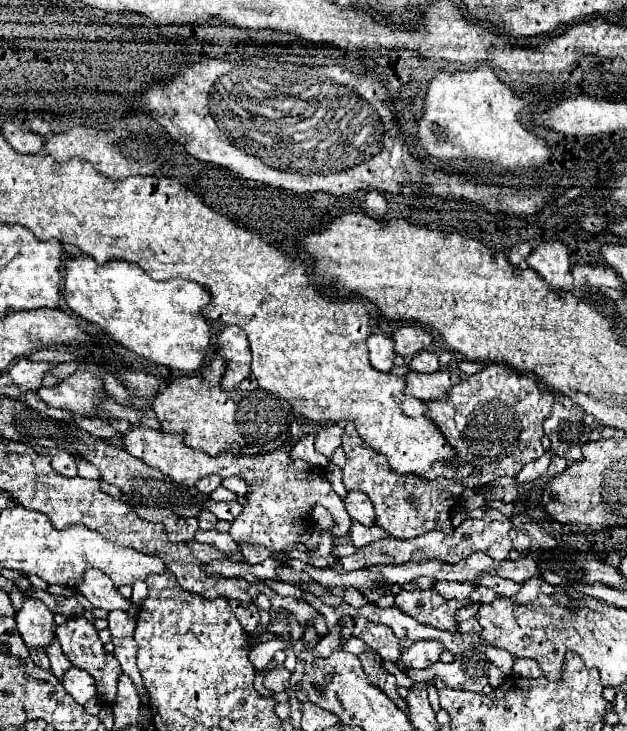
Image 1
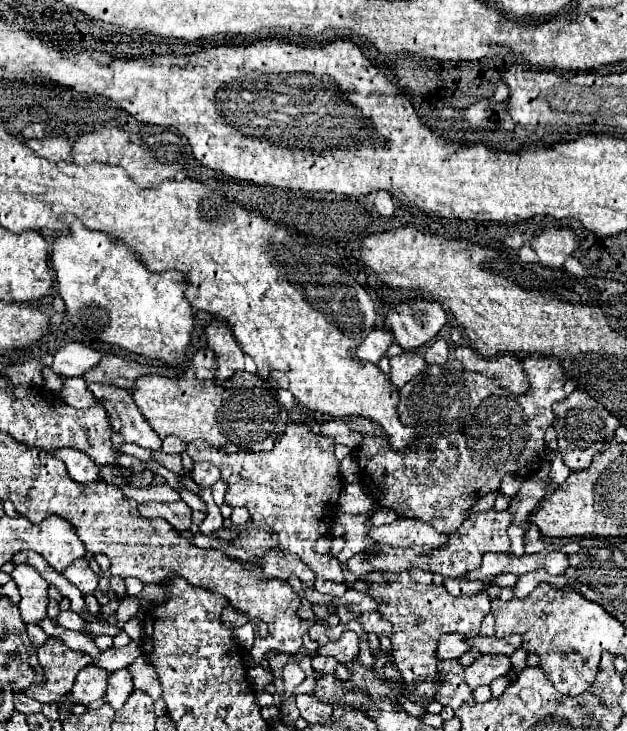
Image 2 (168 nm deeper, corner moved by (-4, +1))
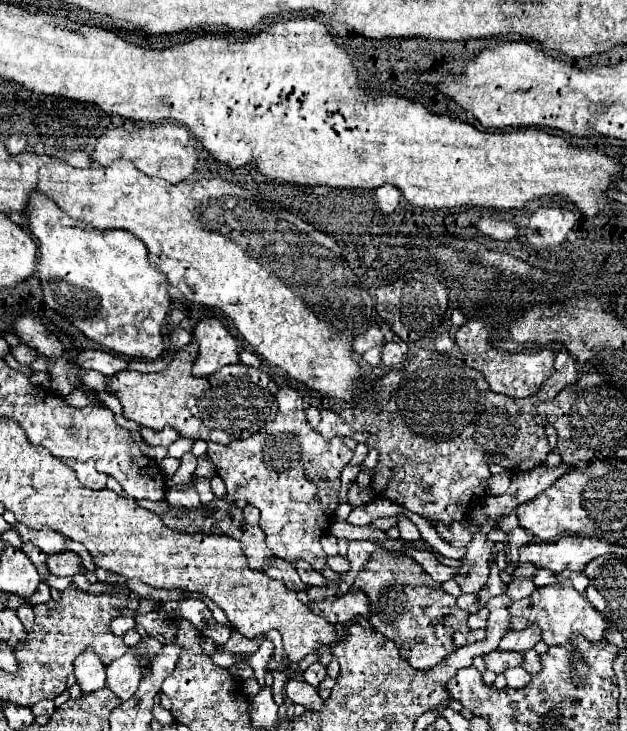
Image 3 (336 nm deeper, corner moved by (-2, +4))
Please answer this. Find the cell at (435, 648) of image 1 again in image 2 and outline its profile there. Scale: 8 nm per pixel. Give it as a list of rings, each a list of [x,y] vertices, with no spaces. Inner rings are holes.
[[[444,634],[438,642],[438,648],[436,648],[436,660],[444,660],[444,658],[460,658],[464,652],[468,652],[468,644],[462,640],[464,636],[462,634]]]

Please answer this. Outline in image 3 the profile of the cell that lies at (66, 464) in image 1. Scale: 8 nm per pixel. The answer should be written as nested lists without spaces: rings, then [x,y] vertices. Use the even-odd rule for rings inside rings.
[[[66,461],[74,471],[76,471],[76,477],[78,477],[78,481],[84,485],[84,487],[88,487],[88,489],[104,489],[106,487],[106,475],[104,473],[98,473],[96,471],[96,467],[94,467],[94,463],[90,463],[90,461],[86,461],[86,463],[78,463],[78,461]]]

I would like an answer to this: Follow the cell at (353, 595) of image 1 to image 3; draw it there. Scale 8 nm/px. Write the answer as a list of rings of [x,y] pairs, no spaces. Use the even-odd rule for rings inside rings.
[[[296,561],[294,567],[296,567],[302,583],[306,583],[306,585],[324,585],[324,577],[318,571],[314,571],[306,561]]]

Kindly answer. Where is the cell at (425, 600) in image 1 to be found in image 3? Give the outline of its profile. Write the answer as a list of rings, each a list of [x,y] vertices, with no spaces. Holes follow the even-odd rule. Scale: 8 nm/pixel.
[[[378,547],[370,555],[364,569],[356,575],[352,589],[368,595],[368,623],[384,637],[392,637],[400,647],[402,657],[406,657],[414,669],[432,669],[438,665],[452,651],[456,651],[452,643],[454,631],[470,631],[466,621],[468,613],[456,605],[456,597],[448,595],[440,583],[426,575],[422,567],[406,553],[396,555]]]

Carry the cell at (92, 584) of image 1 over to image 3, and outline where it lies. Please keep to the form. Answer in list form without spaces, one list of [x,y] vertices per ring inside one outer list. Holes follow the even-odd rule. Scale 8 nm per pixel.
[[[62,551],[62,553],[54,553],[48,555],[48,571],[56,577],[74,577],[76,573],[80,573],[80,557],[76,553],[70,551]]]

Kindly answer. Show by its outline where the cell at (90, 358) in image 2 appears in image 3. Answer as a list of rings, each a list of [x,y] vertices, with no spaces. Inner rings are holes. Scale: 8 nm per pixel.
[[[98,349],[82,351],[80,355],[76,355],[76,363],[86,371],[92,369],[92,371],[98,371],[98,373],[108,375],[108,377],[128,369],[126,359],[122,359],[118,355],[112,355],[112,353],[106,353],[106,351],[98,351]]]

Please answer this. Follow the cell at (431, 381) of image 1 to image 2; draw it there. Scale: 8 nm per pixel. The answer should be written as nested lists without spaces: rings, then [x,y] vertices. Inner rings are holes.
[[[404,352],[402,356],[396,356],[390,360],[390,380],[396,388],[402,388],[404,384],[408,384],[410,380],[418,378],[420,374],[424,374],[426,370],[426,362],[422,356],[414,354],[414,352]]]

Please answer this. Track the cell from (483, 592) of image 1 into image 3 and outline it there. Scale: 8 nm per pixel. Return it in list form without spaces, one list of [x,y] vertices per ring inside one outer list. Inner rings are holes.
[[[522,579],[522,581],[512,581],[506,589],[506,595],[512,599],[512,601],[518,601],[518,599],[524,599],[528,595],[532,595],[536,591],[536,585],[532,579]]]

